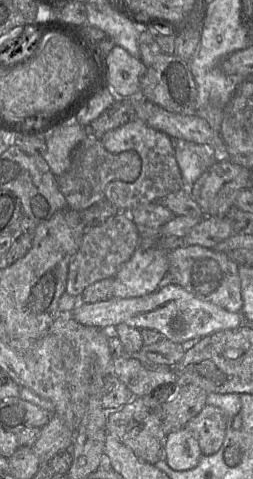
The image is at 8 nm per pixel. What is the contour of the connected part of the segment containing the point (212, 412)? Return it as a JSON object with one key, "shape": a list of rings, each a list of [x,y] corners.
{"shape":[[[205,405],[185,426],[197,439],[203,455],[216,453],[225,438],[227,418],[216,406]]]}

